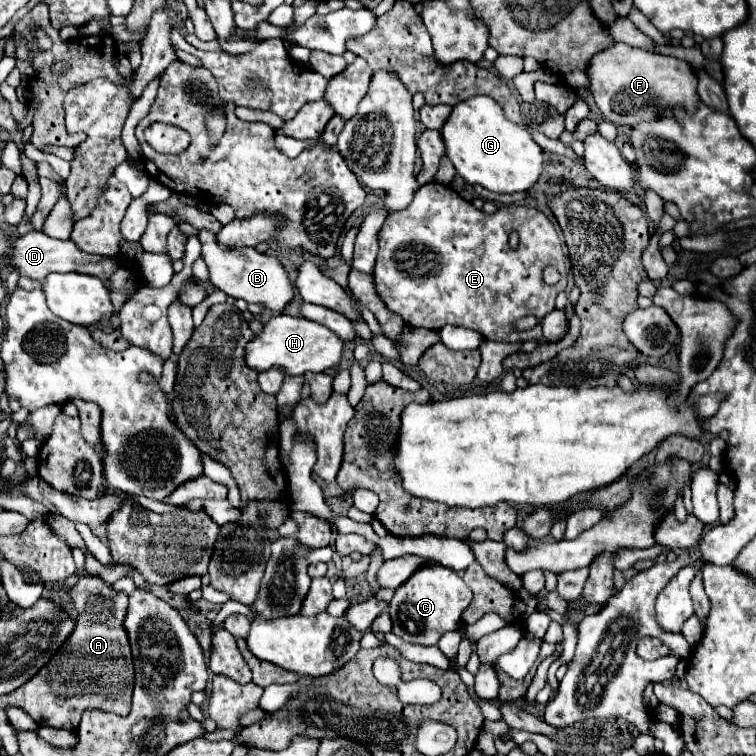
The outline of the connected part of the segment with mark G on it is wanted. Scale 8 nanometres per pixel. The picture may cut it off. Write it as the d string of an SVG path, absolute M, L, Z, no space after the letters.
M478 95L454 107L442 129L446 155L452 161L456 175L468 185L482 185L494 193L528 191L542 173L542 149L532 139L528 129L508 121L502 107L494 99Z

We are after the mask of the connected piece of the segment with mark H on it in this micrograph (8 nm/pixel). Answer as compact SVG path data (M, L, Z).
M274 315L262 329L260 335L256 335L246 345L246 365L258 373L268 369L280 369L284 375L304 375L308 371L312 373L324 373L326 369L332 369L340 363L344 343L324 325L292 317L292 315Z

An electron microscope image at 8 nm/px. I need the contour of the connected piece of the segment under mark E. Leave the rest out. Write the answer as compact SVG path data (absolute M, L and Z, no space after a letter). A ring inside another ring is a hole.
M436 181L422 185L416 191L414 201L406 209L386 217L378 235L378 247L380 249L374 269L376 291L386 307L392 313L400 315L406 325L434 331L442 329L444 325L458 325L478 331L484 339L502 343L526 343L530 339L542 341L542 323L524 333L516 333L512 325L526 315L534 315L542 321L546 313L554 311L556 295L566 289L570 275L570 271L566 269L560 239L554 231L554 225L544 213L524 205L508 205L488 215L476 209L472 203L464 201L452 187ZM512 231L516 231L520 237L518 249L512 249L508 245L508 237ZM548 265L554 265L562 275L558 285L554 287L542 281L542 271Z

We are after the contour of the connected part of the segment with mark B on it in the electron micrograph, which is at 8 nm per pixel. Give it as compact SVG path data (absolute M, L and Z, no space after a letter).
M200 231L200 243L202 243L202 259L208 265L210 283L216 289L224 291L226 295L230 295L234 299L244 299L246 303L262 305L264 309L274 311L274 313L284 313L284 309L292 303L294 287L278 257L258 253L252 247L224 251L222 247L218 247L214 233L210 233L210 231Z

